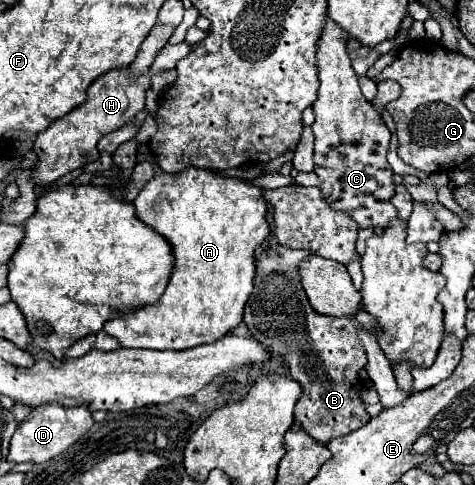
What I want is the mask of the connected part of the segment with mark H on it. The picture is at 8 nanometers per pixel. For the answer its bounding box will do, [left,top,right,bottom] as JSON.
[33,42,193,184]

